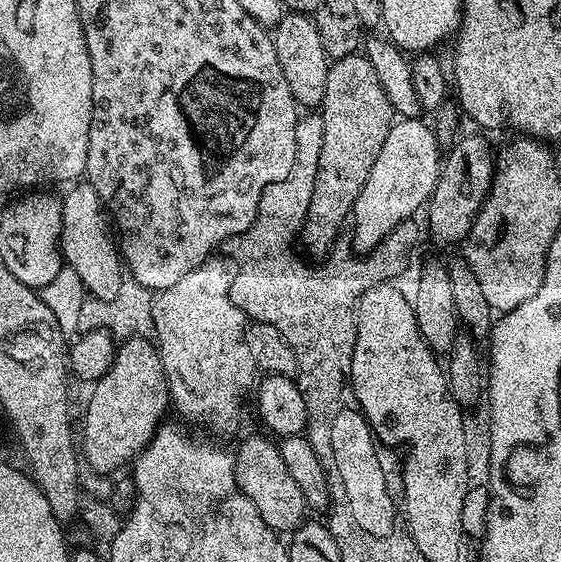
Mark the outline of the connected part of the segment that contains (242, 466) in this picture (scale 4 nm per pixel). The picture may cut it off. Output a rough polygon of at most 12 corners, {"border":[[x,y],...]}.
{"border":[[248,436],[236,481],[266,523],[288,534],[306,505],[279,443]]}

